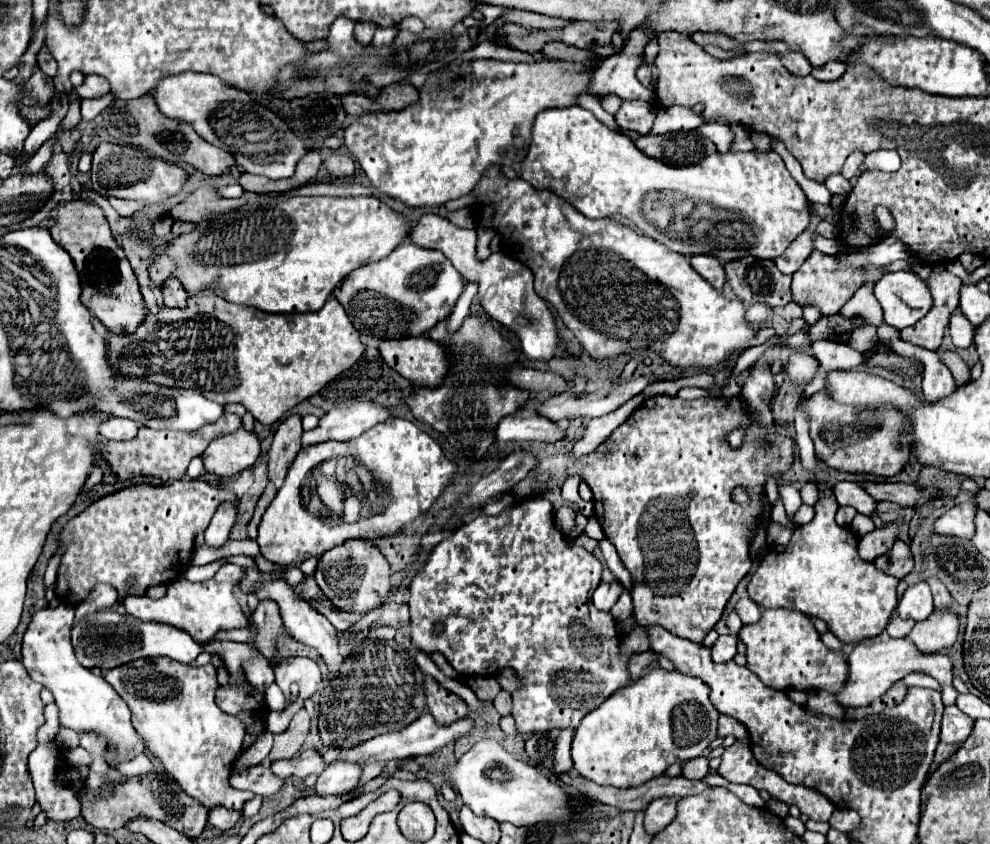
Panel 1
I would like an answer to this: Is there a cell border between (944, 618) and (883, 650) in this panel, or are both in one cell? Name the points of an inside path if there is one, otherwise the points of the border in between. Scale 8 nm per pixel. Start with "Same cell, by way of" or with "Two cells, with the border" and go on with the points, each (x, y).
Two cells, with the border (907, 637), (908, 640), (911, 640), (920, 649), (920, 652), (938, 653), (945, 651)

